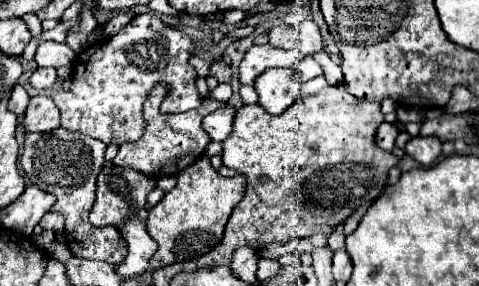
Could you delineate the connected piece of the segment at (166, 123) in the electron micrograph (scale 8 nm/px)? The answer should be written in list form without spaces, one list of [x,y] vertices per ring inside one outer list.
[[[156,87],[150,97],[144,103],[142,109],[142,117],[146,119],[146,131],[142,135],[142,139],[138,139],[138,143],[122,143],[118,155],[114,157],[114,165],[118,167],[130,167],[136,169],[140,173],[152,175],[154,179],[160,177],[168,177],[168,175],[178,175],[180,171],[184,171],[184,167],[190,167],[198,157],[202,157],[202,153],[206,151],[210,137],[208,133],[202,129],[202,117],[208,115],[210,111],[216,111],[218,107],[222,107],[222,101],[204,97],[202,105],[198,109],[190,109],[178,115],[162,115],[160,113],[160,101],[164,95],[164,87]]]

